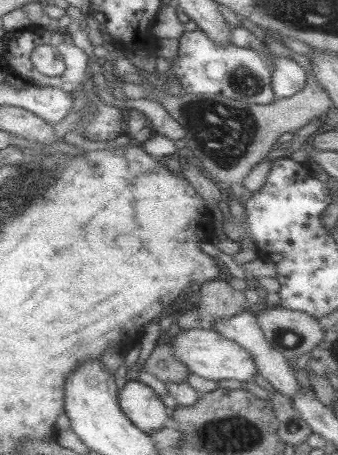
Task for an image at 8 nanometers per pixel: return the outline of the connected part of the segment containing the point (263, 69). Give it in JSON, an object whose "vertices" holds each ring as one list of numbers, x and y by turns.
{"vertices":[[200,28,187,31,181,37,173,68,185,93,215,94,259,105,277,100,272,86,274,67,270,63,270,53,260,53,234,44,229,48,221,48]]}

